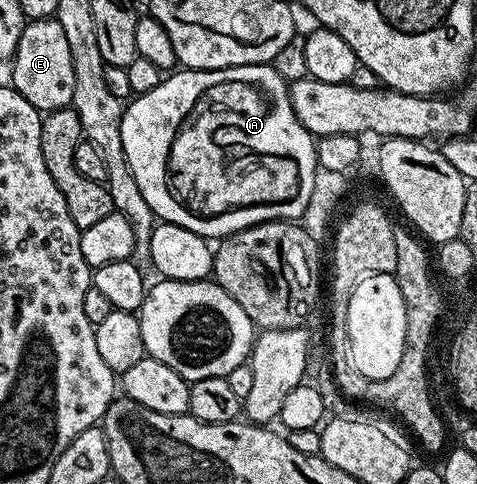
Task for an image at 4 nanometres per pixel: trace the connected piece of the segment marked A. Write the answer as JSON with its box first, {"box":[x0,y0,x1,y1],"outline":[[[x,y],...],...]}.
{"box":[122,64,317,240],"outline":[[[251,64],[222,70],[181,68],[162,77],[151,92],[136,95],[122,109],[127,164],[135,172],[135,184],[139,184],[143,200],[151,204],[160,221],[179,224],[206,240],[220,240],[264,222],[292,222],[305,213],[315,188],[317,144],[314,135],[299,124],[289,95],[290,83],[275,67]]]}

